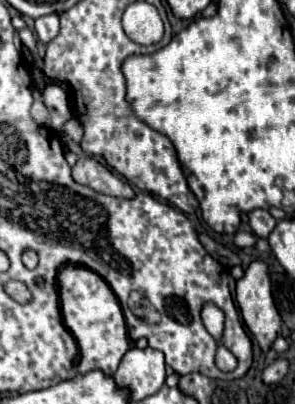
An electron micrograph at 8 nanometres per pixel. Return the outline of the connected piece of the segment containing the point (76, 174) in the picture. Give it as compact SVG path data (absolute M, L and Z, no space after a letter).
M79 158L77 164L73 166L73 180L101 194L109 194L117 198L135 198L133 188L95 158Z

